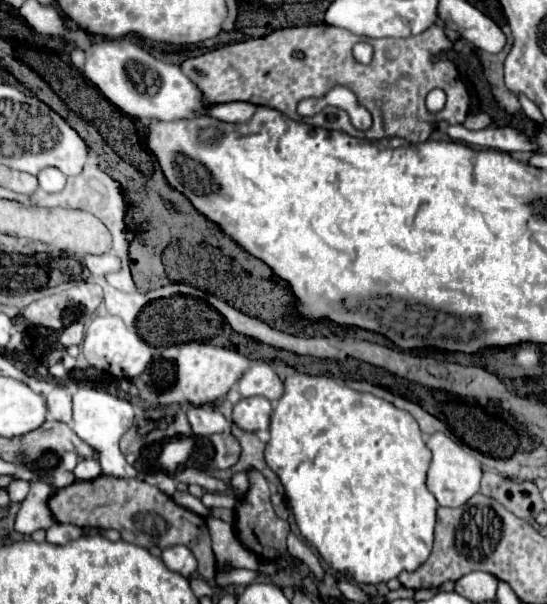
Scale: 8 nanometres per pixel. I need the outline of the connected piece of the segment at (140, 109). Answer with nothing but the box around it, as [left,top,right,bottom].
[84,37,256,123]

